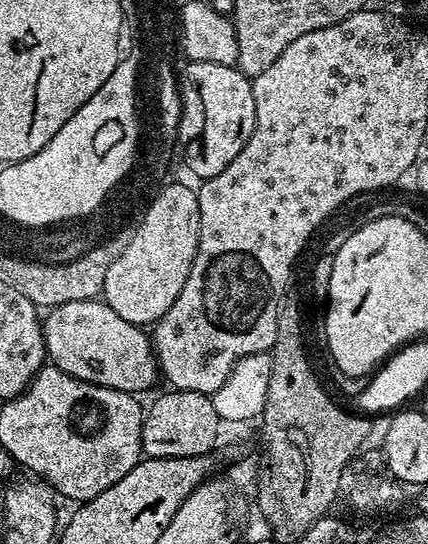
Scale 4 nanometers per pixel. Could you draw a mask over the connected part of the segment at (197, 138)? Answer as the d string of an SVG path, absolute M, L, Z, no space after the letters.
M192 62L190 68L182 71L178 87L182 103L178 146L180 142L181 148L184 149L184 162L197 174L197 179L203 180L218 176L218 172L222 172L222 168L227 168L234 161L234 156L238 156L238 152L246 148L246 140L250 140L250 132L254 132L256 127L252 83L236 66Z

